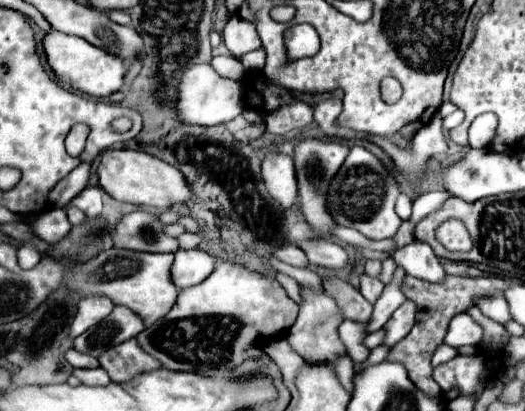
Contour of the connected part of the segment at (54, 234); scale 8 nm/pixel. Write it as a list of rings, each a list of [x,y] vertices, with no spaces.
[[[59,207],[43,211],[41,215],[37,215],[37,219],[29,221],[29,227],[31,227],[31,233],[41,241],[45,241],[47,245],[59,243],[71,231],[71,223],[65,215],[65,209],[59,209]]]

